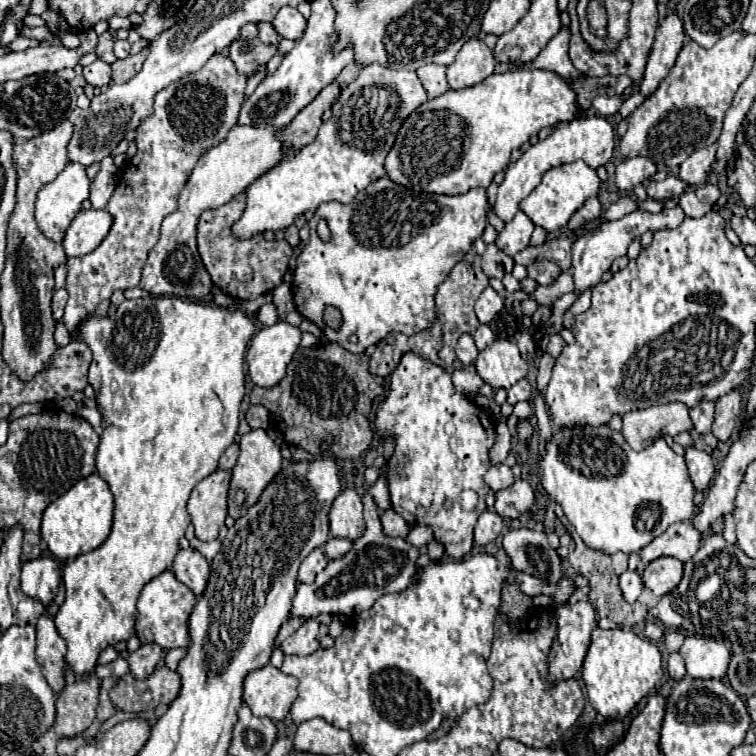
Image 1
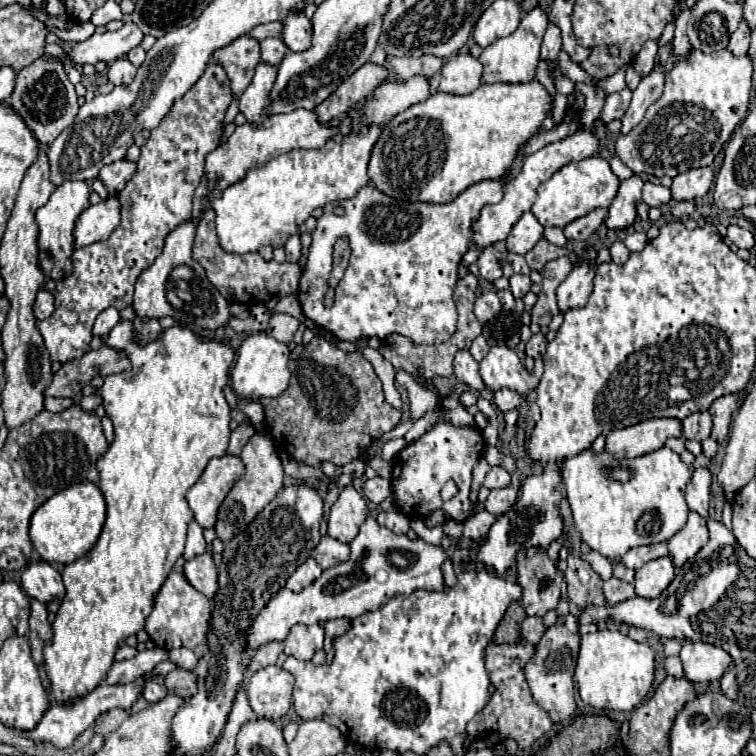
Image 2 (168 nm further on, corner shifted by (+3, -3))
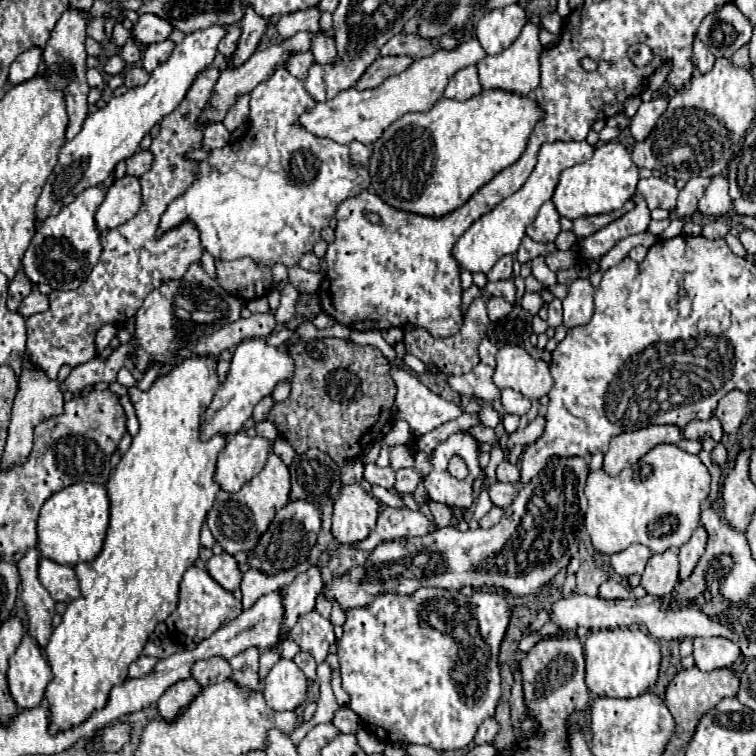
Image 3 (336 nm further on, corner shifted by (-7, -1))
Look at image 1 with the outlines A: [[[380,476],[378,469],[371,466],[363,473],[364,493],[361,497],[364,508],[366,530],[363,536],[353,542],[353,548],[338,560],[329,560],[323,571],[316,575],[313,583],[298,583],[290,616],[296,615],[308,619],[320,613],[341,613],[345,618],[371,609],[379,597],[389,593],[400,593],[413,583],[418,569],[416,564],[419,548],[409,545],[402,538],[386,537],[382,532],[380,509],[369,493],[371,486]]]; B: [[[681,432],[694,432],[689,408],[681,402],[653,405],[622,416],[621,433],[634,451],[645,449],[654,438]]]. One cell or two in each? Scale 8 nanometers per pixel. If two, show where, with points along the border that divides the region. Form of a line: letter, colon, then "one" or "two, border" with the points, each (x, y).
A: one
B: one

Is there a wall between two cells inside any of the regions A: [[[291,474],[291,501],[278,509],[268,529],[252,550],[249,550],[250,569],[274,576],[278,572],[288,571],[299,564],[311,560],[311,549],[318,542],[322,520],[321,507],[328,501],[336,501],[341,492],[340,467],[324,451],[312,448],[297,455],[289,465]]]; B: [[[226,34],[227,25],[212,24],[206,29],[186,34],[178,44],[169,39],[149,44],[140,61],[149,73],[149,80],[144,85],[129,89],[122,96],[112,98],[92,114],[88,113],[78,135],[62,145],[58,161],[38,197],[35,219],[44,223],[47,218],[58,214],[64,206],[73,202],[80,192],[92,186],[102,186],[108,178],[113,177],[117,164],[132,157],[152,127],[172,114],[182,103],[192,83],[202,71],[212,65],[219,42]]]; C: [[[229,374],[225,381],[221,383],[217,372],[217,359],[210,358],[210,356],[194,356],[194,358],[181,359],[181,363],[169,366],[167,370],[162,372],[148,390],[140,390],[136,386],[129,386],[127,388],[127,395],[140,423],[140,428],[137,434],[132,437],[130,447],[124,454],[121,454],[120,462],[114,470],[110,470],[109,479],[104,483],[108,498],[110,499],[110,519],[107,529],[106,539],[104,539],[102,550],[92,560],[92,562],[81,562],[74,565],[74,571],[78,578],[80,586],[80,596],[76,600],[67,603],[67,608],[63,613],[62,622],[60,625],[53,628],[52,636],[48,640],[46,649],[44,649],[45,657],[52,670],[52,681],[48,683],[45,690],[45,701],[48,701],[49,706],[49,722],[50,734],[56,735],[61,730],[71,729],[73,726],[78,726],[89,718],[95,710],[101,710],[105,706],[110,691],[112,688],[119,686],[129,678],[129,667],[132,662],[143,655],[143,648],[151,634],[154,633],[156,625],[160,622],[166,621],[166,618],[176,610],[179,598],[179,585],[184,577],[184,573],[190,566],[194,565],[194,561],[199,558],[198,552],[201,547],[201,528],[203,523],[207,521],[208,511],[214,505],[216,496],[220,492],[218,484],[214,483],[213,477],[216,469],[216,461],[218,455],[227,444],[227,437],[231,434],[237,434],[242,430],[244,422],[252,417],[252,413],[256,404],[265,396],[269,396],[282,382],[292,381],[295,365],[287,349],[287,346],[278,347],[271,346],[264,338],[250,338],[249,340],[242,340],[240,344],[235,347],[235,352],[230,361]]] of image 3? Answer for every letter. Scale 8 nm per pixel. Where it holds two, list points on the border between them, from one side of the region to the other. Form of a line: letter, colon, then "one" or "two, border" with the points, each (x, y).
A: two, border (291, 500), (309, 499), (319, 508)
B: two, border (175, 44), (168, 57), (149, 73)
C: two, border (221, 383), (201, 415), (199, 435), (204, 440), (216, 433), (224, 433), (227, 436)

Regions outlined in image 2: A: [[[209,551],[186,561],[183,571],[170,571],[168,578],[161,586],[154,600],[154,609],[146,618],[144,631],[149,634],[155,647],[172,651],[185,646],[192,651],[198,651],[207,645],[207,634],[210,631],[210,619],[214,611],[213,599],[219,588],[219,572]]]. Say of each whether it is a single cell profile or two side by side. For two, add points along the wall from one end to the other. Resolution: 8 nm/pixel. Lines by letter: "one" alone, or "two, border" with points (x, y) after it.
A: two, border (183, 571), (183, 575), (211, 600)

